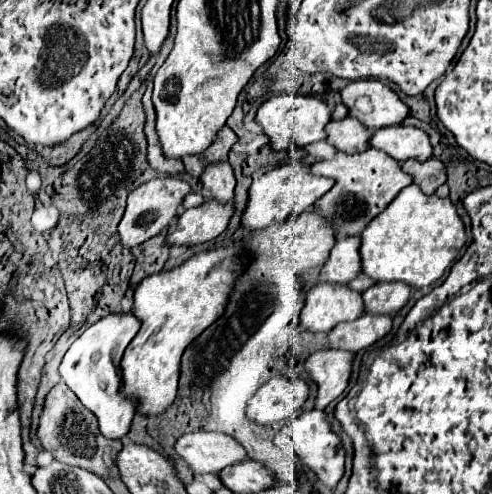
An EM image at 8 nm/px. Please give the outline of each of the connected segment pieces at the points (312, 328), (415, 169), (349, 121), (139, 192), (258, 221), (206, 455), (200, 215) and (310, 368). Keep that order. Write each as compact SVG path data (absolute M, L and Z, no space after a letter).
M321 282L305 296L301 324L309 332L331 332L341 322L351 322L363 314L363 296L347 284Z
M431 158L427 162L419 162L419 160L407 160L403 162L403 170L407 174L413 176L415 184L425 192L425 194L435 194L435 190L445 184L447 180L447 172L445 172L445 164L437 158Z
M347 116L343 120L331 120L327 124L327 142L341 152L359 154L369 148L369 140L369 130L357 118Z
M165 176L165 178L153 178L145 184L141 184L137 190L133 190L127 198L127 210L125 216L119 224L119 236L123 246L133 248L143 244L145 240L157 236L167 224L169 220L177 214L177 208L181 206L183 198L191 192L191 186L175 176Z
M289 162L289 164L277 166L269 172L265 172L263 176L259 176L257 180L253 180L253 184L249 188L249 202L247 202L247 208L245 208L241 220L251 230L267 228L269 224L283 222L291 214L295 216L295 214L301 214L307 208L311 208L323 194L327 194L333 188L333 184L335 184L333 178L315 176L307 168L307 164L301 164L301 162Z
M223 432L185 434L177 440L175 450L195 474L219 472L227 466L247 460L245 448Z
M203 202L201 206L189 208L181 218L179 224L169 228L167 238L171 238L171 246L175 244L201 244L217 238L229 224L235 212L233 202L219 204L219 202Z
M319 350L307 358L307 372L319 386L315 408L325 410L329 402L345 392L353 372L353 358L355 352L347 350Z

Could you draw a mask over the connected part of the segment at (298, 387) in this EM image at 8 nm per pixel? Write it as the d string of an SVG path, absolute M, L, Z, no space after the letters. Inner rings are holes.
M275 376L253 394L247 404L247 416L263 426L283 422L301 414L301 406L309 398L309 392L311 388L305 378Z

